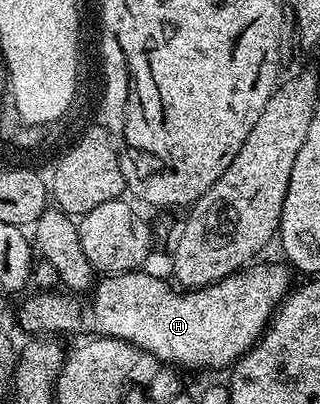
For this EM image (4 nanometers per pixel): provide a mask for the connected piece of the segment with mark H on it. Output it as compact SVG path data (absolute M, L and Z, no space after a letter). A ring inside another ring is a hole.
M261 262L253 263L251 266L245 266L239 272L235 272L233 276L222 278L213 284L207 284L204 288L194 288L191 290L177 290L171 283L167 284L164 280L159 280L156 276L151 276L145 270L137 270L135 272L113 272L111 274L104 274L95 281L94 287L91 289L90 295L87 297L88 305L85 306L83 299L77 298L72 294L65 294L60 290L40 290L32 296L29 300L24 300L20 304L20 324L26 331L32 332L28 334L60 334L56 332L80 332L85 328L88 334L95 334L96 336L109 336L115 340L125 340L127 344L135 344L141 353L149 352L152 356L157 356L160 360L165 360L165 365L176 366L172 364L181 364L184 368L224 368L235 365L240 357L249 352L251 348L259 340L260 336L267 328L269 322L272 320L272 313L276 311L276 307L284 301L284 297L290 291L290 283L288 284L289 269L283 263L280 264L260 264Z

